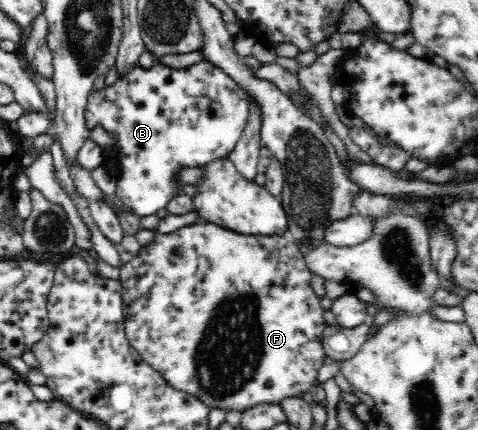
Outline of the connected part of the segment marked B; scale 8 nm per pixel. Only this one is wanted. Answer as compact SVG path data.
M203 61L184 69L163 64L155 64L151 68L132 68L122 79L117 79L113 86L92 91L84 115L88 129L101 126L106 132L113 133L116 143L105 152L105 167L116 174L116 195L134 214L144 217L157 214L173 196L179 194L179 186L182 184L175 179L177 170L228 158L247 124L249 113L247 93L221 68Z

